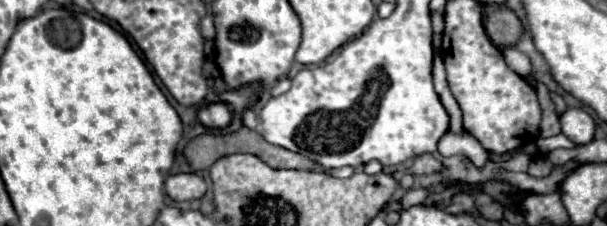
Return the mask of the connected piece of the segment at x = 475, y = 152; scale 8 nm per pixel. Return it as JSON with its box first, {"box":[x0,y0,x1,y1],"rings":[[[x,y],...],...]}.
{"box":[438,132,482,166],"rings":[[[448,132],[438,144],[438,152],[442,156],[462,154],[470,158],[476,166],[482,166],[482,144],[474,136],[470,136],[470,132],[462,132],[462,134]]]}

